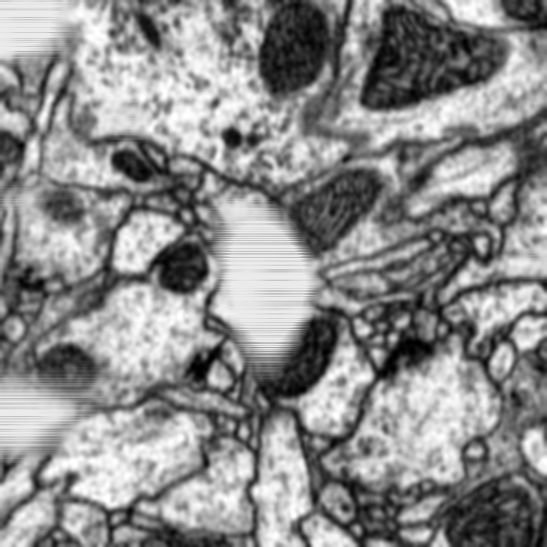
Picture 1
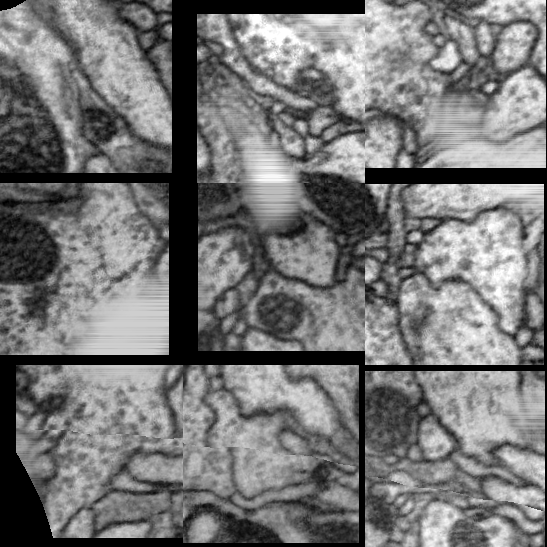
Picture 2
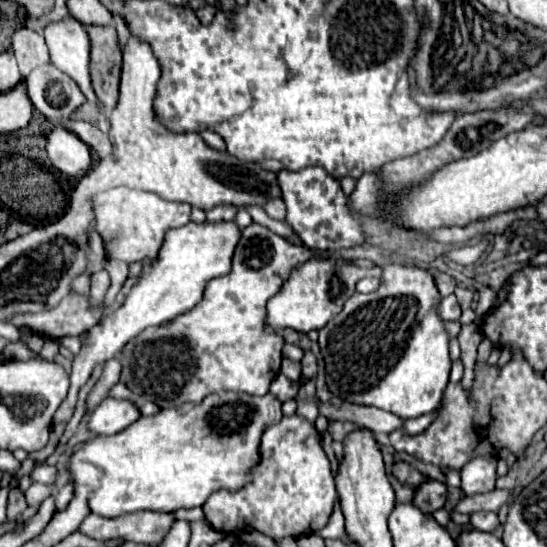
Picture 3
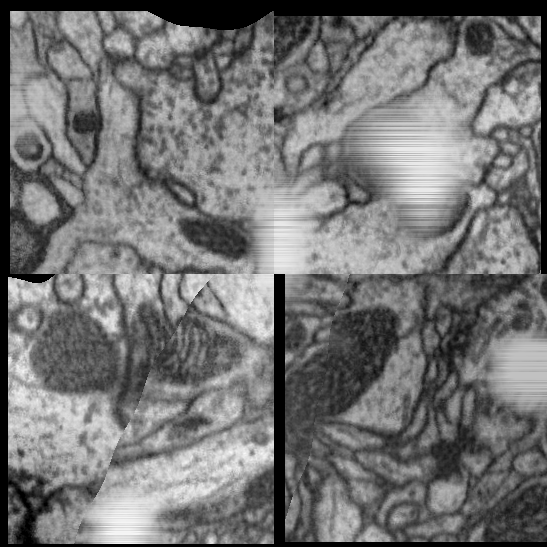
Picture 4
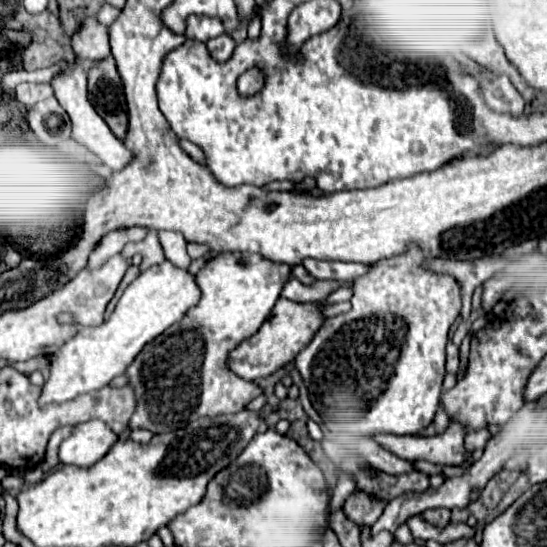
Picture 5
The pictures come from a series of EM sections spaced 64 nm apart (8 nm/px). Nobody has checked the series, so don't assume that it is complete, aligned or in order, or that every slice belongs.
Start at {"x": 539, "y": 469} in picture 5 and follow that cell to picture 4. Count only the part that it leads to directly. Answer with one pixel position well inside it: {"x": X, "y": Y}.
{"x": 531, "y": 464}

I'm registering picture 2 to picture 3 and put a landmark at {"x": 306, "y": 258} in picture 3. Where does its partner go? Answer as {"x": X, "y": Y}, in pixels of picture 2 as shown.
{"x": 272, "y": 262}

